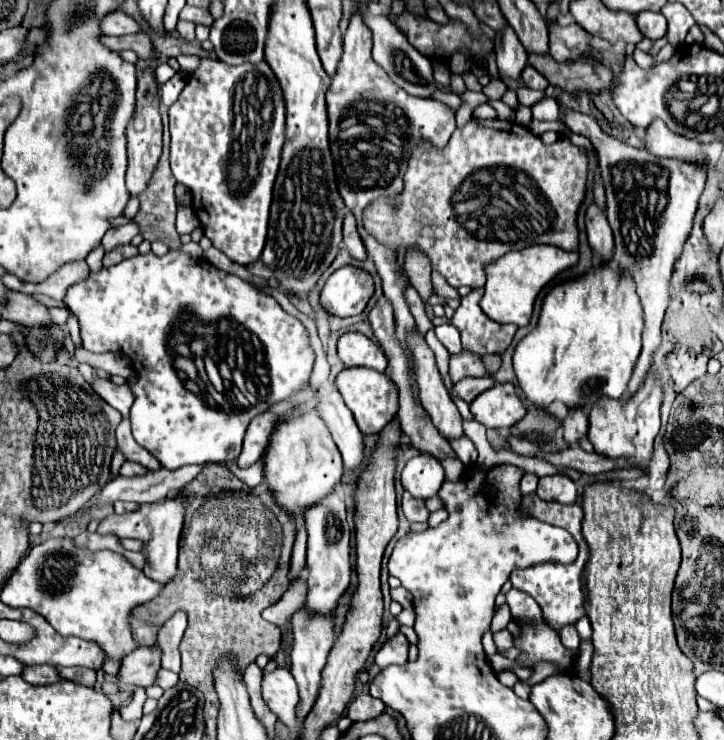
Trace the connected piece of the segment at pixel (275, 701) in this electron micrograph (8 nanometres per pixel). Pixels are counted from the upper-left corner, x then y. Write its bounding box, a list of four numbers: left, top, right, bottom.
[262,668,298,722]

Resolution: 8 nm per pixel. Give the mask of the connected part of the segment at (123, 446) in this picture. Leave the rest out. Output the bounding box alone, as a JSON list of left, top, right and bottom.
[116,420,160,470]

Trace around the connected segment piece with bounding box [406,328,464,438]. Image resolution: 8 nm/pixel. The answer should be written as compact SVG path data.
M418 328L408 334L408 340L406 340L406 342L408 342L408 350L412 352L414 380L416 380L418 398L420 398L424 410L430 414L434 426L440 430L440 434L442 434L444 438L460 438L460 436L464 434L464 432L462 432L462 416L460 416L456 404L452 402L452 398L450 398L450 394L448 394L448 390L446 390L444 382L442 382L442 376L440 376L440 372L438 372L438 368L436 368L434 352L428 348L428 344L426 344L424 336L418 332Z

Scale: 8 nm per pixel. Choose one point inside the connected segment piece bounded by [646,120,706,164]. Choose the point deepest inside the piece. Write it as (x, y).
(659, 140)

